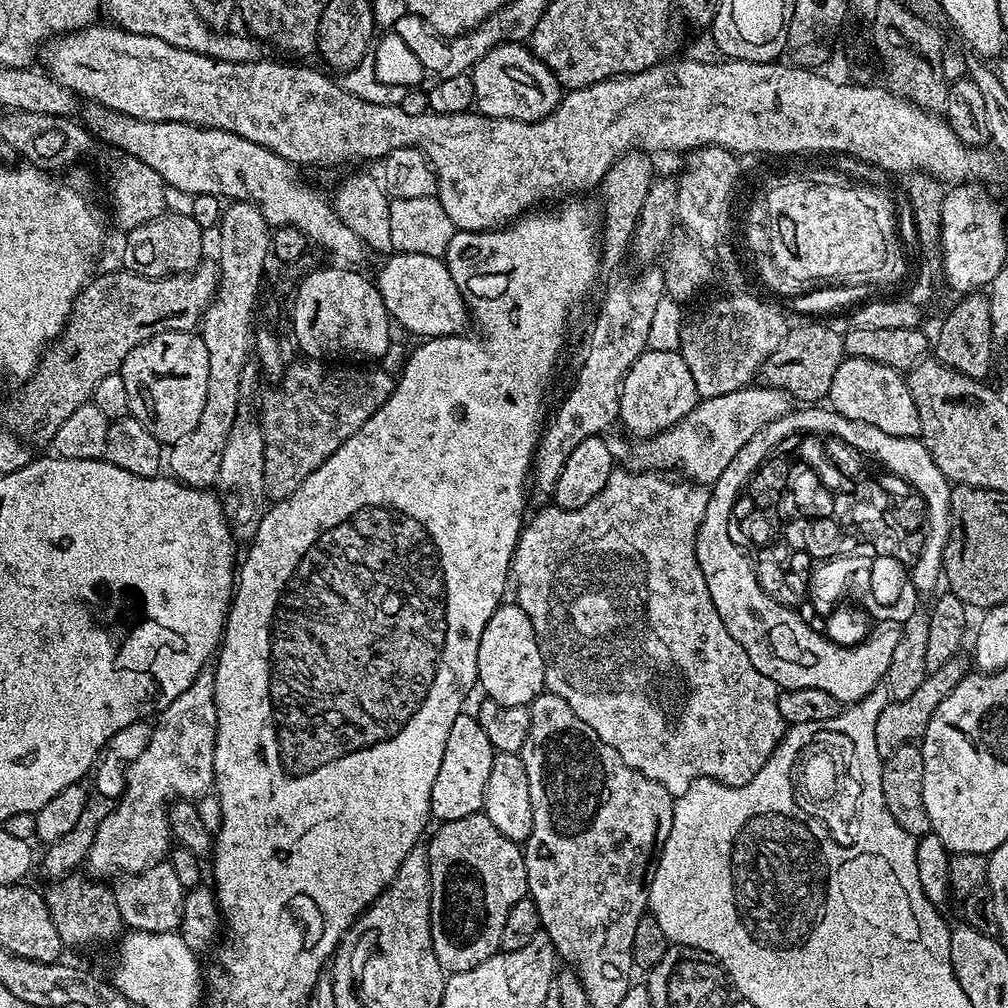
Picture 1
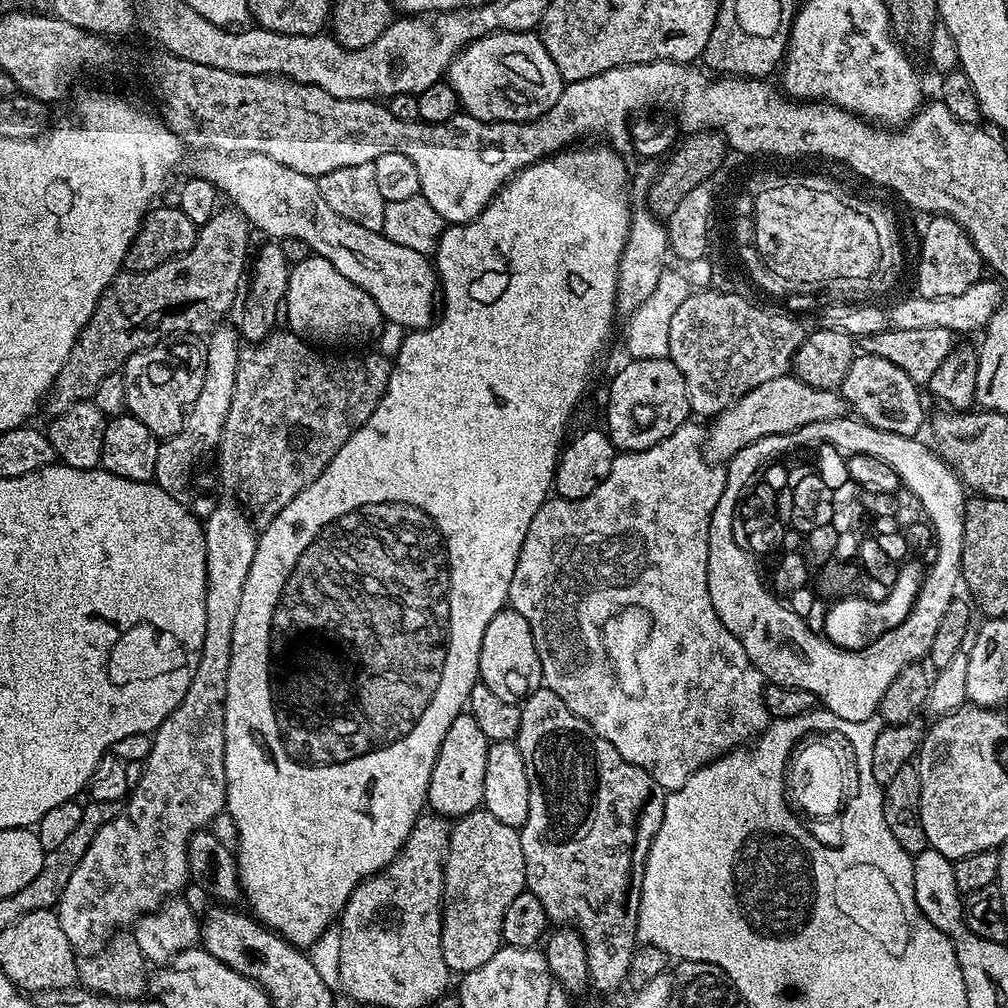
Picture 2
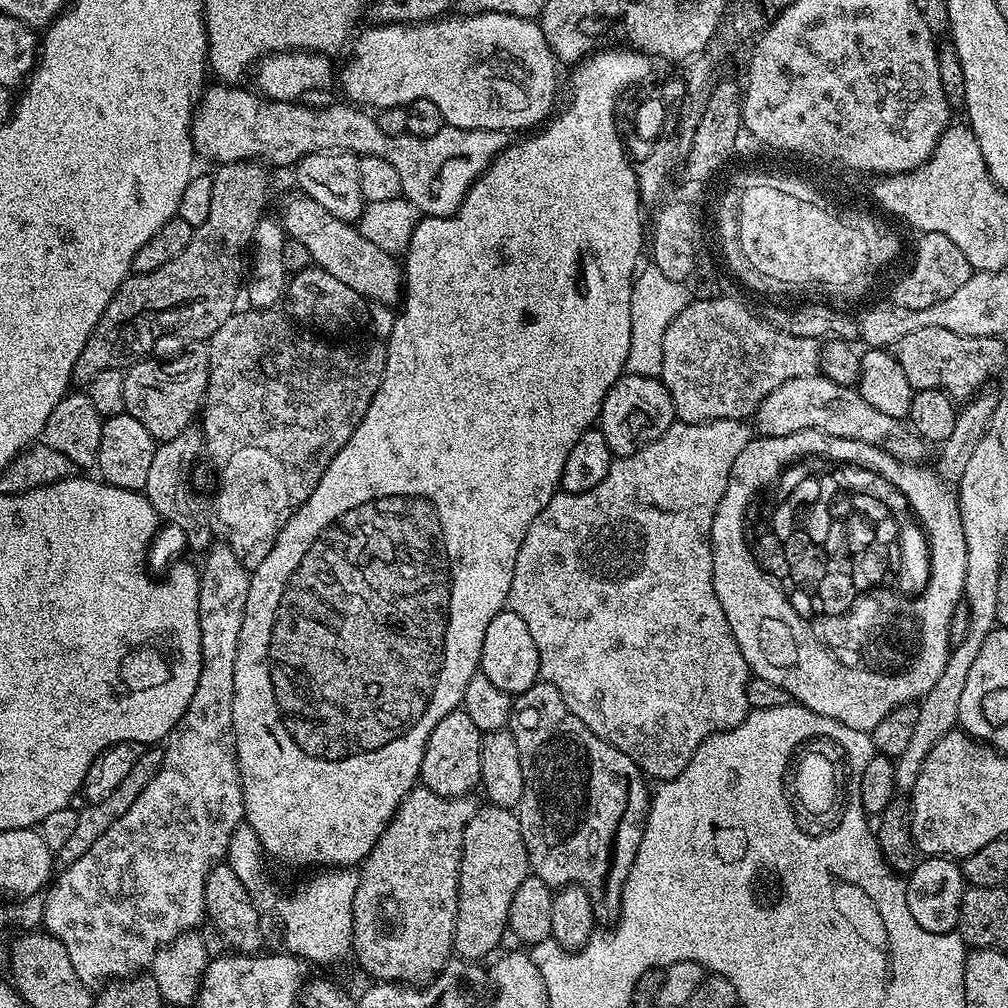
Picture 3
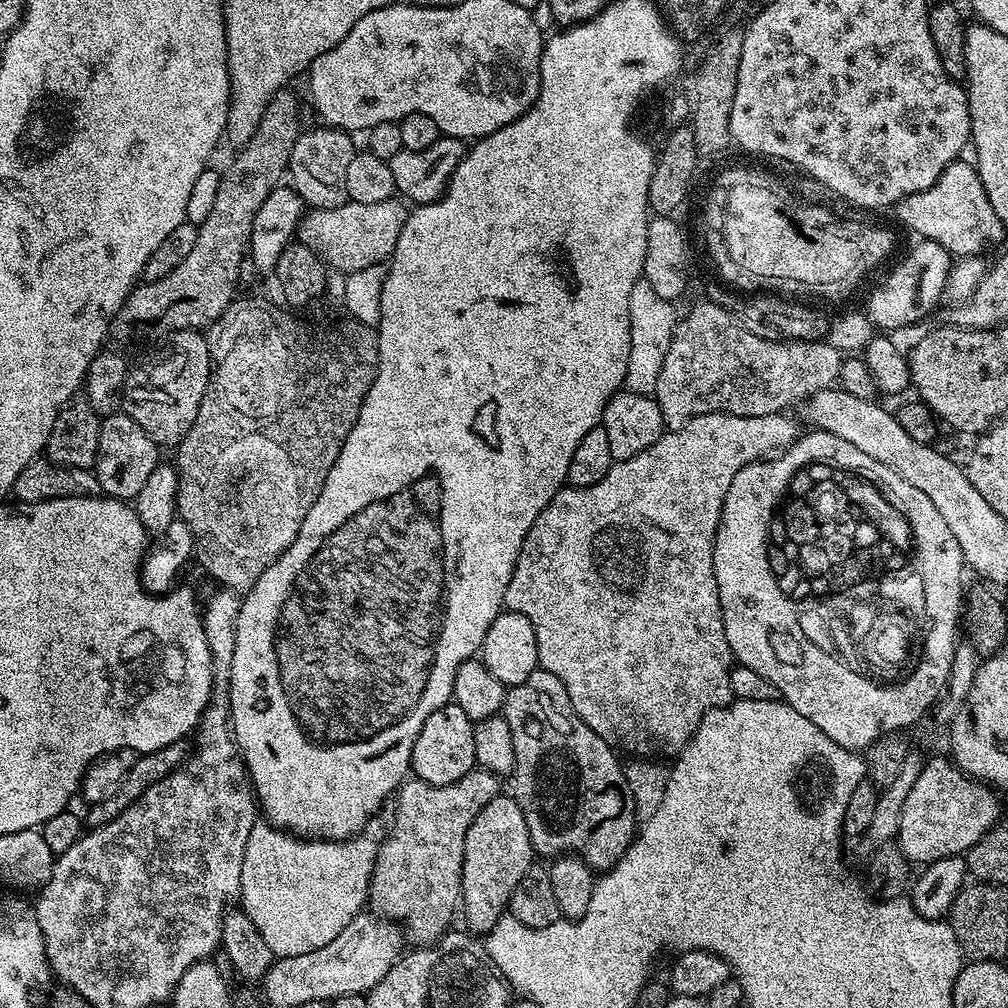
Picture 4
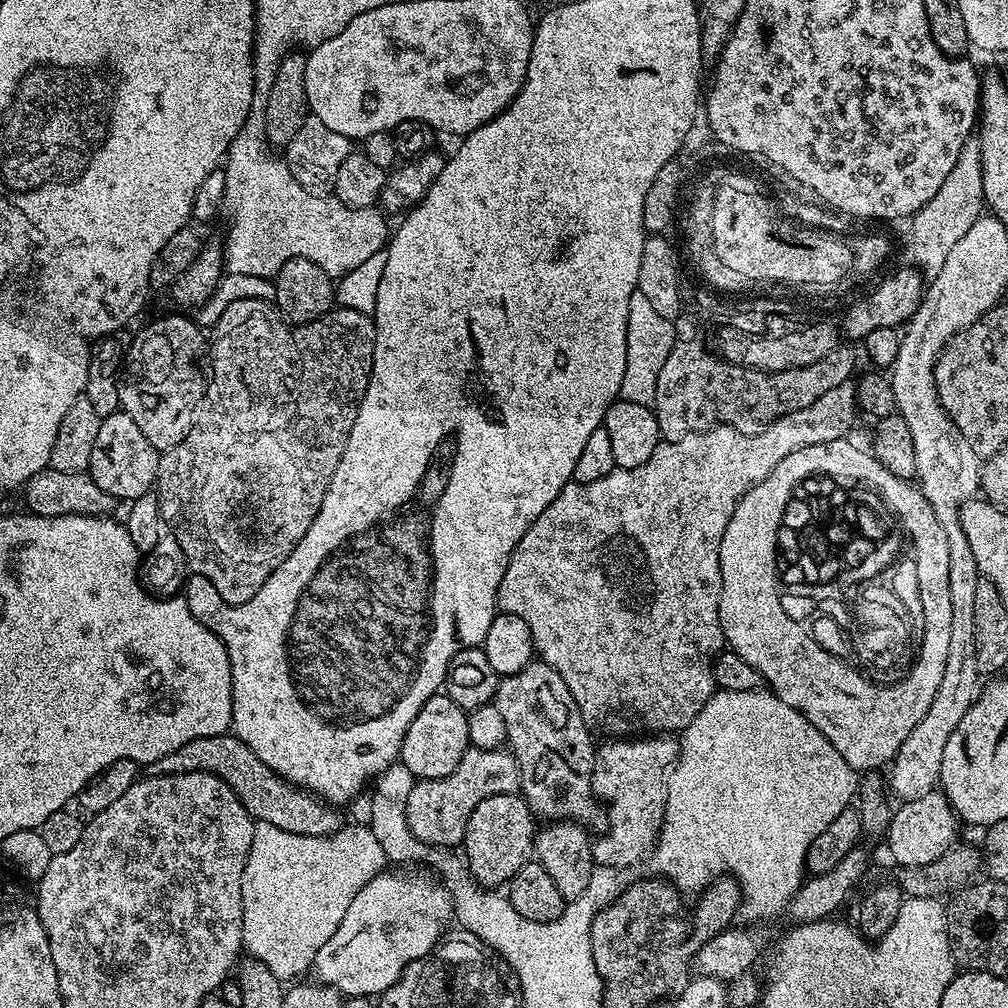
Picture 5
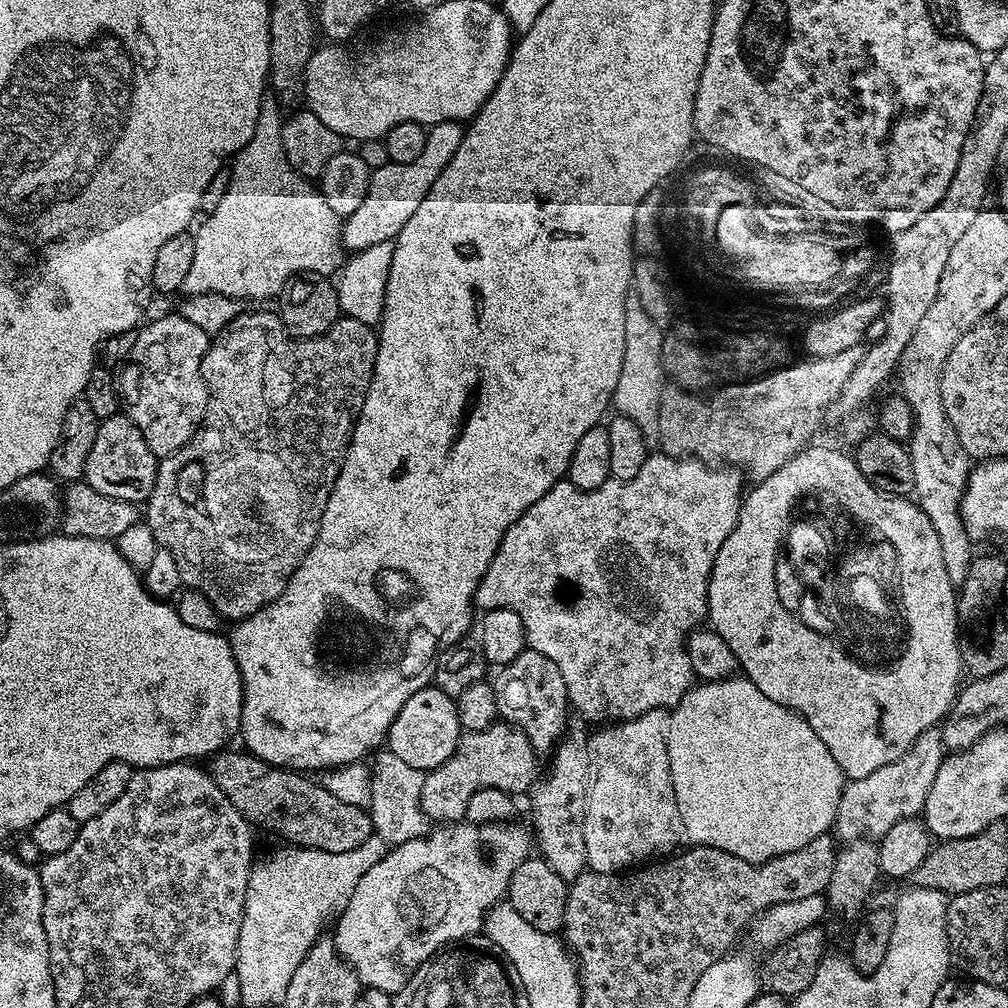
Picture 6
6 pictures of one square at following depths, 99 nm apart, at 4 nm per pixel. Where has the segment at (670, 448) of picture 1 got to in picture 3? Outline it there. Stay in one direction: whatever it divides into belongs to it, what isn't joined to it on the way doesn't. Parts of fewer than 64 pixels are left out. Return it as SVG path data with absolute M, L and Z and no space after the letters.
M823 374L790 378L790 382L782 382L778 390L770 390L770 394L766 394L766 398L762 398L762 402L756 407L754 428L762 436L794 434L794 430L822 430L838 438L854 438L858 442L870 442L870 446L886 450L895 460L909 462L923 461L926 448L925 441L907 423L890 418L890 414L882 414L882 410L874 410L874 406L870 406L870 402L866 402L866 398L862 398L855 387L838 386L838 382Z

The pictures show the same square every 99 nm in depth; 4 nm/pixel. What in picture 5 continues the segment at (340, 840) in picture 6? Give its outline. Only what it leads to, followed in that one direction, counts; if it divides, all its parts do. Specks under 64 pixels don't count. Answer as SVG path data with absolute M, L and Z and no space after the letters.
M235 734L194 738L194 742L186 742L186 746L178 746L178 750L147 765L146 772L149 776L173 776L173 774L182 774L183 772L214 774L218 778L222 778L222 782L226 782L226 786L230 786L230 790L234 790L238 802L242 802L242 806L252 815L253 821L270 822L270 826L278 826L278 830L290 830L290 834L329 836L342 827L339 807L321 800L319 796L312 795L311 792L296 784L291 784L289 780L283 780L278 773L270 770L270 766L266 766L266 762L262 762L262 758L258 758L258 754L254 754L254 750L250 750L250 746L246 746L246 742L239 740Z

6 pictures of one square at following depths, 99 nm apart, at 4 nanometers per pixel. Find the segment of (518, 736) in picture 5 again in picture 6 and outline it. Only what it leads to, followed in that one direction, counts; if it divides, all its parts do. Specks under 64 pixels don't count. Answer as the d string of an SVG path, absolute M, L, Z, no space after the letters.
M527 647L522 654L518 654L518 658L514 658L514 662L503 665L497 672L500 673L496 680L491 681L491 686L499 719L520 728L522 734L530 738L530 746L536 753L551 753L559 744L570 719L568 691L566 682L562 682L562 670L558 670L546 654L538 654Z

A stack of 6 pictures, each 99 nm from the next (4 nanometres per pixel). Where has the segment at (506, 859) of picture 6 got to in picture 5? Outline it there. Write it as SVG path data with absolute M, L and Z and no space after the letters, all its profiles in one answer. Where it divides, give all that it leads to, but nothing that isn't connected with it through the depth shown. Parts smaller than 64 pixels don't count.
M385 870L366 882L366 886L354 894L354 902L350 902L330 942L318 950L311 975L316 975L313 977L319 983L330 985L344 998L376 998L394 986L410 962L422 959L441 943L444 927L453 919L451 895L443 883L432 876L424 872Z

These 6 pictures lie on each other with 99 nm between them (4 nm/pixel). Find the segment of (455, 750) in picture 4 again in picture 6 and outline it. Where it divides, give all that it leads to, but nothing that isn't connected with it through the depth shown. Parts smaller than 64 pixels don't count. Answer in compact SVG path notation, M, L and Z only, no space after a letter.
M429 686L406 698L406 706L398 710L390 726L386 748L396 757L402 758L402 762L407 762L409 766L414 766L419 772L427 774L432 769L442 766L442 762L446 762L446 758L454 754L461 735L455 699L446 695L441 688Z

